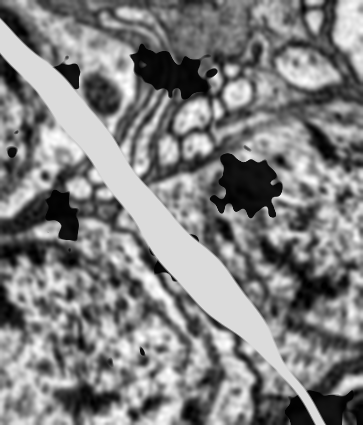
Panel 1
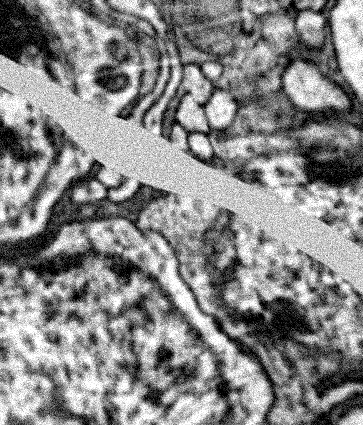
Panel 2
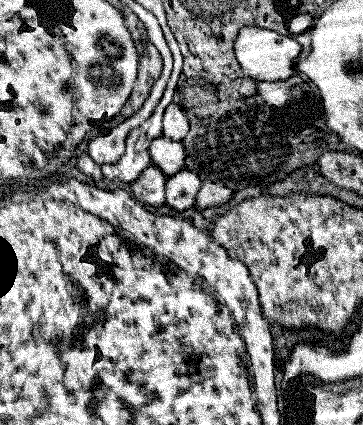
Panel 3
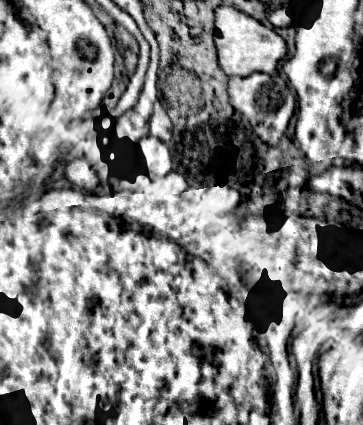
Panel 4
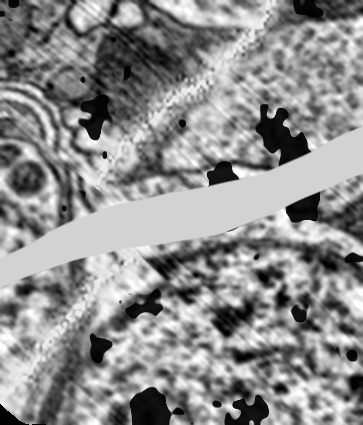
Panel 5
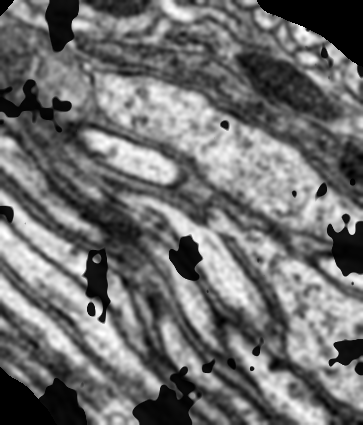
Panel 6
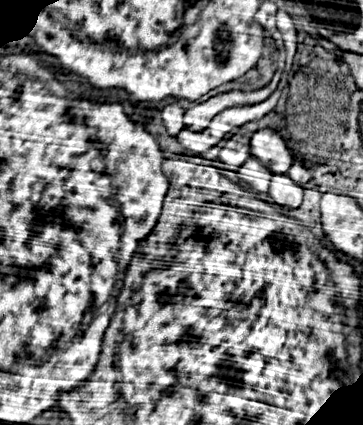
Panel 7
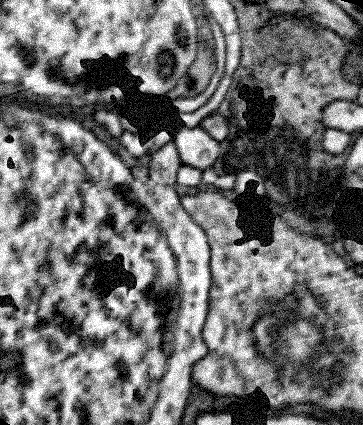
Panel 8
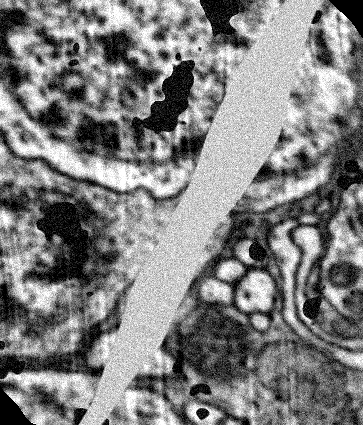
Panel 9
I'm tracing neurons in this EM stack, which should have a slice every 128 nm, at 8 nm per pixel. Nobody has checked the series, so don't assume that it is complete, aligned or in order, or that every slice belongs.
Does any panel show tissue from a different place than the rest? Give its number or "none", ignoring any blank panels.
6

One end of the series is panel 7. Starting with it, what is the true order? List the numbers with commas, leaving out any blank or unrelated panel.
7, 1, 2, 9, 8, 5, 3, 4

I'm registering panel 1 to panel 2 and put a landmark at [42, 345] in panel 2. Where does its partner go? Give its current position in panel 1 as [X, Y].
[38, 341]

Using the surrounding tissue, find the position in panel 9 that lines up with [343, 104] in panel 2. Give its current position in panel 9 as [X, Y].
[98, 364]

